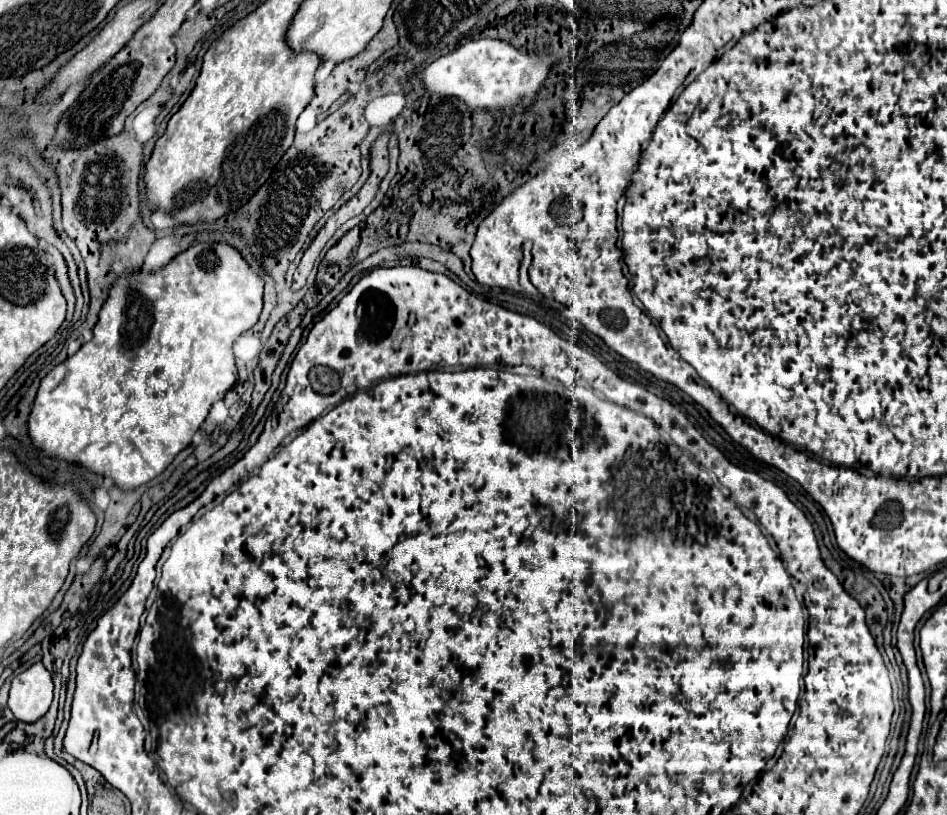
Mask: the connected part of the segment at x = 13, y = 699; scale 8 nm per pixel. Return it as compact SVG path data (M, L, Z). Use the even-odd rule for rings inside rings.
M34 663L12 679L8 707L18 721L34 723L46 715L52 703L52 675L42 663Z

